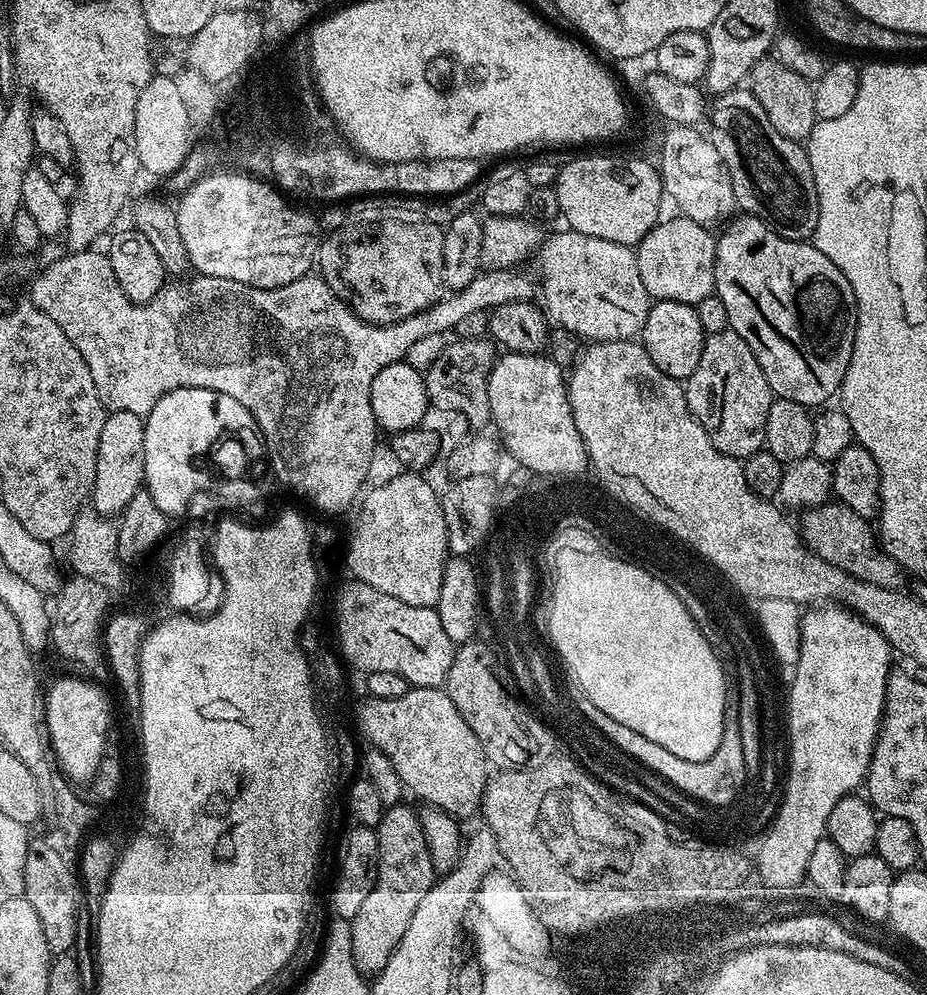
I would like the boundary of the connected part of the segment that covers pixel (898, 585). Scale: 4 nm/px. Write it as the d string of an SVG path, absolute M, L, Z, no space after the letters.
M839 502L819 504L817 508L809 508L798 520L800 539L818 558L830 562L846 574L858 578L862 582L870 582L883 588L903 589L905 569L888 552L880 546L877 533L869 521L863 520L850 506Z

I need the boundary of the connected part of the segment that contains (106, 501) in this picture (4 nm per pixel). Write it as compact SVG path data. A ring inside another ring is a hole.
M122 410L121 412L108 412L104 417L104 425L102 426L102 434L98 434L98 466L94 474L94 486L90 493L90 504L95 511L99 512L102 516L109 518L119 517L124 508L130 502L130 498L134 498L134 494L141 491L144 482L144 463L146 462L146 434L144 433L145 417L138 414L130 414L130 410Z

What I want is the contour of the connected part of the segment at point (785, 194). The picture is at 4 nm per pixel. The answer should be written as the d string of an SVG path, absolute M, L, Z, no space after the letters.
M747 87L734 88L731 92L717 95L715 100L716 105L713 108L711 105L710 108L710 137L730 174L737 209L766 222L782 238L811 241L818 226L818 190L814 186L814 170L810 170L807 147L801 141L791 140L778 133L770 124L766 110L759 104L758 98Z

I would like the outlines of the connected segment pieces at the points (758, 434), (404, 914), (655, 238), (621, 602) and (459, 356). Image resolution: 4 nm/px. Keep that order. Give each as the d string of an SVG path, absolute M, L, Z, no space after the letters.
M737 332L705 335L700 365L683 381L684 397L693 418L706 430L710 442L722 454L747 458L765 447L766 418L774 399L770 382L754 358L754 350Z
M401 802L385 807L384 817L375 827L378 874L374 890L370 890L366 903L351 920L355 971L368 978L375 977L386 966L386 962L390 962L390 954L394 954L398 942L410 926L414 912L438 876L432 866L417 809L407 808L406 804Z
M679 214L672 221L653 226L635 245L638 275L653 301L673 300L695 306L702 298L713 295L717 237L710 233L707 227Z
M566 554L562 558L552 580L552 609L548 612L548 636L555 655L560 655L562 663L568 667L570 675L576 679L576 688L602 710L602 714L610 714L617 722L630 726L630 730L638 730L638 734L650 738L650 742L658 742L658 746L666 746L670 754L678 754L678 758L686 758L686 762L702 762L718 750L718 742L722 742L722 730L724 729L724 709L730 691L726 683L724 668L715 650L708 644L706 638L700 633L699 626L688 612L683 602L676 596L675 591L667 583L652 576L647 567L636 562L629 562L616 554L607 556L580 556L578 554Z
M488 338L461 340L445 343L442 354L428 371L423 373L429 405L440 412L457 412L465 421L489 423L492 419L488 397L488 375L498 355L493 341Z

